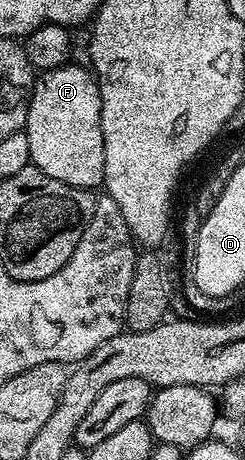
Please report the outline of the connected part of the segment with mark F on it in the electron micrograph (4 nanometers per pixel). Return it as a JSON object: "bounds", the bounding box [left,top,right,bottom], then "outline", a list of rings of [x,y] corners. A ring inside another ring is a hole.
{"bounds":[25,64,105,188],"outline":[[[68,64],[42,71],[31,87],[31,99],[27,109],[25,133],[29,136],[29,152],[33,165],[41,172],[53,176],[70,186],[97,188],[103,186],[105,176],[105,144],[101,128],[101,92],[98,81],[88,67]]]}

